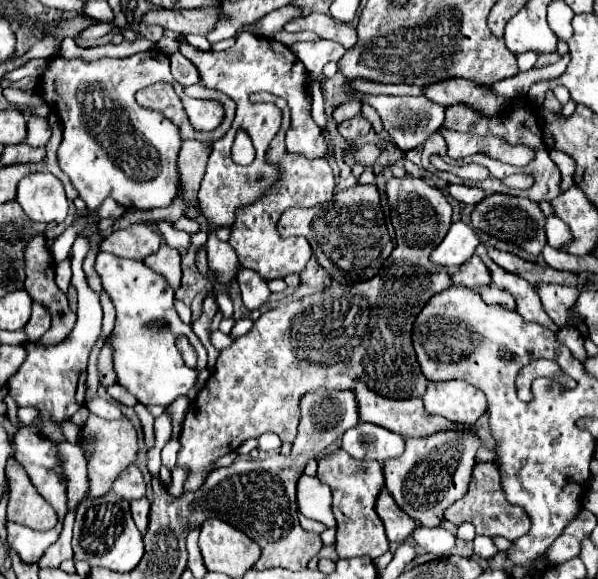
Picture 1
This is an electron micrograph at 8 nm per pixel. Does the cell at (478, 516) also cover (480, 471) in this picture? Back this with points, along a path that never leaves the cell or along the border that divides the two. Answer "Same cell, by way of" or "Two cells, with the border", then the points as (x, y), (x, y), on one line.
Same cell, by way of (479, 494)

